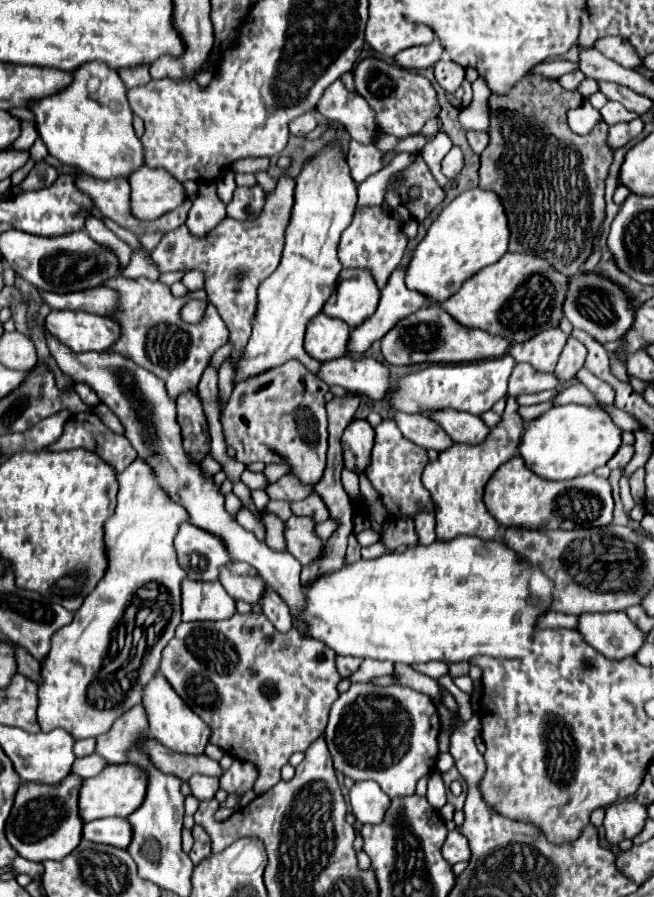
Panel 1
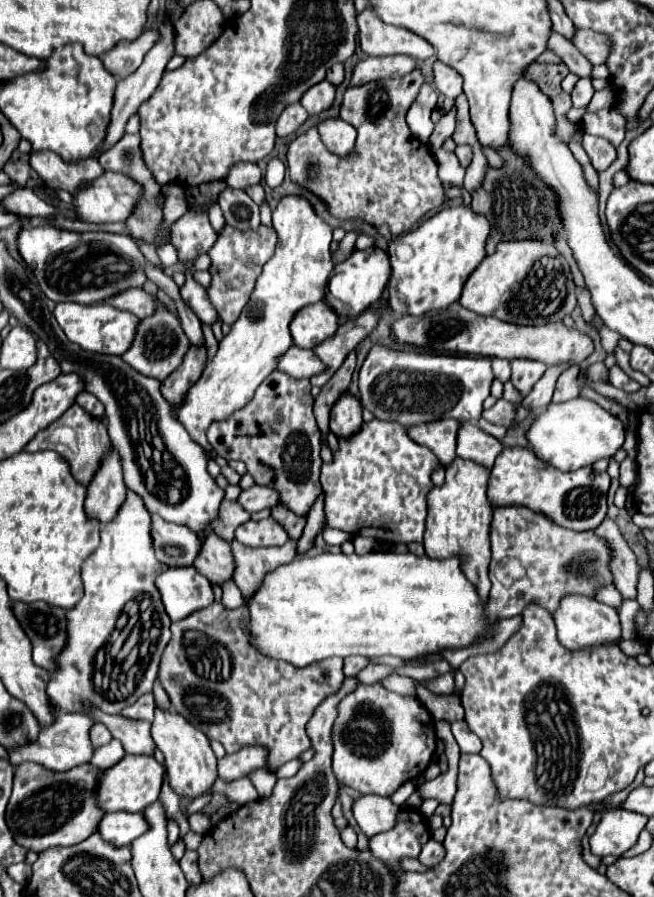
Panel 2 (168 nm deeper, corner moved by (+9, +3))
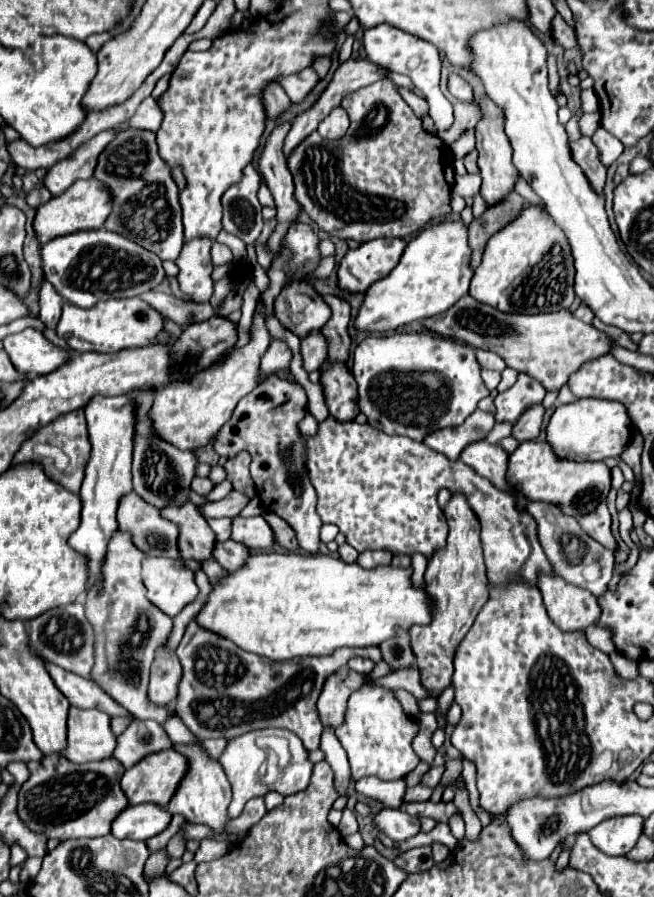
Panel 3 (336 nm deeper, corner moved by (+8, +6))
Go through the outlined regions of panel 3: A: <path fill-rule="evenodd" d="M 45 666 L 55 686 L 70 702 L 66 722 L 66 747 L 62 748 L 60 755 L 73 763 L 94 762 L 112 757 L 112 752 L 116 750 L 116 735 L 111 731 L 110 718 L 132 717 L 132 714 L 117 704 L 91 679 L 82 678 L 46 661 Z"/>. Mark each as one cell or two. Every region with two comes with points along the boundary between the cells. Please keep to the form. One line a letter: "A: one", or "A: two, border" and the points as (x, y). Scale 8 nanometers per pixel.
A: two, border (70, 706), (103, 710), (110, 717)

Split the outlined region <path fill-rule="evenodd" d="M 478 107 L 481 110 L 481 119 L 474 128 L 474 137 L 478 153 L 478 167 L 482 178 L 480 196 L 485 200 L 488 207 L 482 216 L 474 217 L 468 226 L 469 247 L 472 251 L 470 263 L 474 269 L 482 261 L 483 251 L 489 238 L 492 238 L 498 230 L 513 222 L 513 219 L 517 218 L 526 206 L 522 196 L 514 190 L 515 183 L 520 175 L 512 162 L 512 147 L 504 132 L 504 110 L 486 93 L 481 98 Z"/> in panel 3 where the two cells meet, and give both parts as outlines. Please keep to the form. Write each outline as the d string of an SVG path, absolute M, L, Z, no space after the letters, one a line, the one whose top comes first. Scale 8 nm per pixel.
M485 93L478 107L481 110L481 119L474 128L474 137L478 153L478 167L482 178L480 196L485 200L487 206L491 206L496 205L496 202L500 202L509 191L514 189L520 175L512 162L512 147L504 132L505 115L502 106L498 106Z
M511 190L496 205L488 206L483 215L473 218L468 226L469 247L471 253L471 267L474 269L482 261L483 251L489 238L498 230L505 228L526 206L526 202L516 190Z

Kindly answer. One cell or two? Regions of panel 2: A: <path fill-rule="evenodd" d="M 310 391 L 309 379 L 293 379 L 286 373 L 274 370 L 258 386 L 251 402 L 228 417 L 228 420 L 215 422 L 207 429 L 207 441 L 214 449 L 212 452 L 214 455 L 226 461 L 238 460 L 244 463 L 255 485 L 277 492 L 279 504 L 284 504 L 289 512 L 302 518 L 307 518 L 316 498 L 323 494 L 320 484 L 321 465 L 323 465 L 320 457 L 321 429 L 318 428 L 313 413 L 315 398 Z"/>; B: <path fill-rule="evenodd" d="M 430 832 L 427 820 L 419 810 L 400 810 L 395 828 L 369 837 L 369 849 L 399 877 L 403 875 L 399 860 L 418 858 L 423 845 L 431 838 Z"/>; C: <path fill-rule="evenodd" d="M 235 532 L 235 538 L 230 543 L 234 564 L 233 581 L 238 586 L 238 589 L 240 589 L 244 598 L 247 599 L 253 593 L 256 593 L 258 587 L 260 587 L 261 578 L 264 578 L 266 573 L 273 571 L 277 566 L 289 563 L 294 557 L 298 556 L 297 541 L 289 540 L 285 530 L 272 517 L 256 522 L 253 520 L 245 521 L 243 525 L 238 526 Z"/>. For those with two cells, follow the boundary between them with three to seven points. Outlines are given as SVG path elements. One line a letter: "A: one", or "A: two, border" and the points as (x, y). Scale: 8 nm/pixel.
A: one
B: one
C: two, border (234, 538), (248, 546), (255, 547), (279, 546), (288, 540)

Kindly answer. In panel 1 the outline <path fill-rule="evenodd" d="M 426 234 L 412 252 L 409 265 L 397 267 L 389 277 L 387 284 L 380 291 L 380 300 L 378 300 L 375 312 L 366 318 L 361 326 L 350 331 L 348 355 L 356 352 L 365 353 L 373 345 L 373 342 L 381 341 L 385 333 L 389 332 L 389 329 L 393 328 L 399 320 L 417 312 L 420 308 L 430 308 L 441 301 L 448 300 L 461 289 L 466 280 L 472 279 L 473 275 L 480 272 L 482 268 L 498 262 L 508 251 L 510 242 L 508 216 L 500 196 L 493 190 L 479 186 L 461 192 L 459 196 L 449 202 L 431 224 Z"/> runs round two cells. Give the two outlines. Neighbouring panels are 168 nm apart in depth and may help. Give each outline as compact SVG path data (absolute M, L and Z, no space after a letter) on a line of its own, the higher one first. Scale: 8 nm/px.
M479 186L461 192L449 202L426 234L412 252L406 285L437 304L448 300L482 268L498 262L508 251L510 242L508 216L500 196Z
M399 266L393 271L387 284L380 291L380 300L378 300L375 312L369 318L366 318L361 326L357 326L357 328L350 331L348 355L356 352L365 353L373 345L373 342L381 341L385 333L389 332L389 329L393 328L399 320L406 318L406 316L413 314L413 312L417 312L420 308L430 308L437 304L430 300L430 298L427 298L427 296L424 296L424 294L421 294L421 292L410 290L406 285L407 268L408 266Z

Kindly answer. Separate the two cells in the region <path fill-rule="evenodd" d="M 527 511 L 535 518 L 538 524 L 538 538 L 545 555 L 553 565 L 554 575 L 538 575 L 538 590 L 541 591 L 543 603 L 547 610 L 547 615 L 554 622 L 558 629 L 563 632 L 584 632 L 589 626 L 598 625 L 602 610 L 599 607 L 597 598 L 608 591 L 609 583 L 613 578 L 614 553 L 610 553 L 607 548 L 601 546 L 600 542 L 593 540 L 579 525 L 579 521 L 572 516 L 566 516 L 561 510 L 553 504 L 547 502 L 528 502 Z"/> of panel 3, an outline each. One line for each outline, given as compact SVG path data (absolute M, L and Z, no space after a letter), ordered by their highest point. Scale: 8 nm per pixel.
M536 501L528 502L526 509L537 521L538 538L553 565L554 573L568 584L589 590L596 598L605 594L613 578L614 553L589 537L579 525L578 519L566 516L557 506Z
M542 573L537 577L538 590L541 591L547 615L555 626L558 626L558 629L563 630L563 632L584 632L589 626L598 625L602 610L596 596L593 596L589 590L568 584L567 581L556 574L549 576Z

